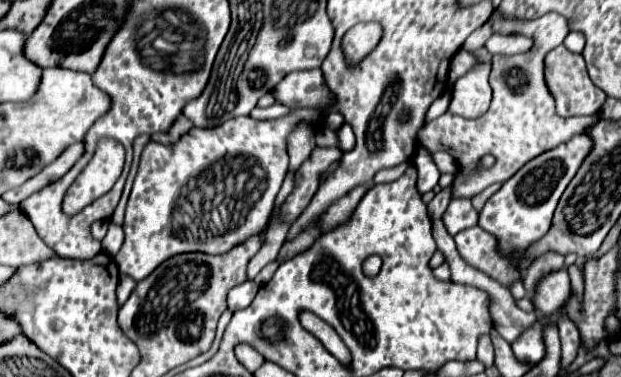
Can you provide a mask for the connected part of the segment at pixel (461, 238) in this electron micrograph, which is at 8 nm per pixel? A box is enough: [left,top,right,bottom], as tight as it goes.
[455,227,521,287]

